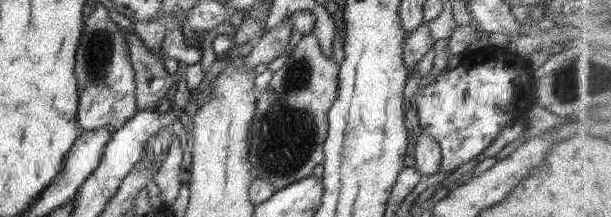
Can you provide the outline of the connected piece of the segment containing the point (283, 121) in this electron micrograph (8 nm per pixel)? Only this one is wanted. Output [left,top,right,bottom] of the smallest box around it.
[249,31,339,190]

